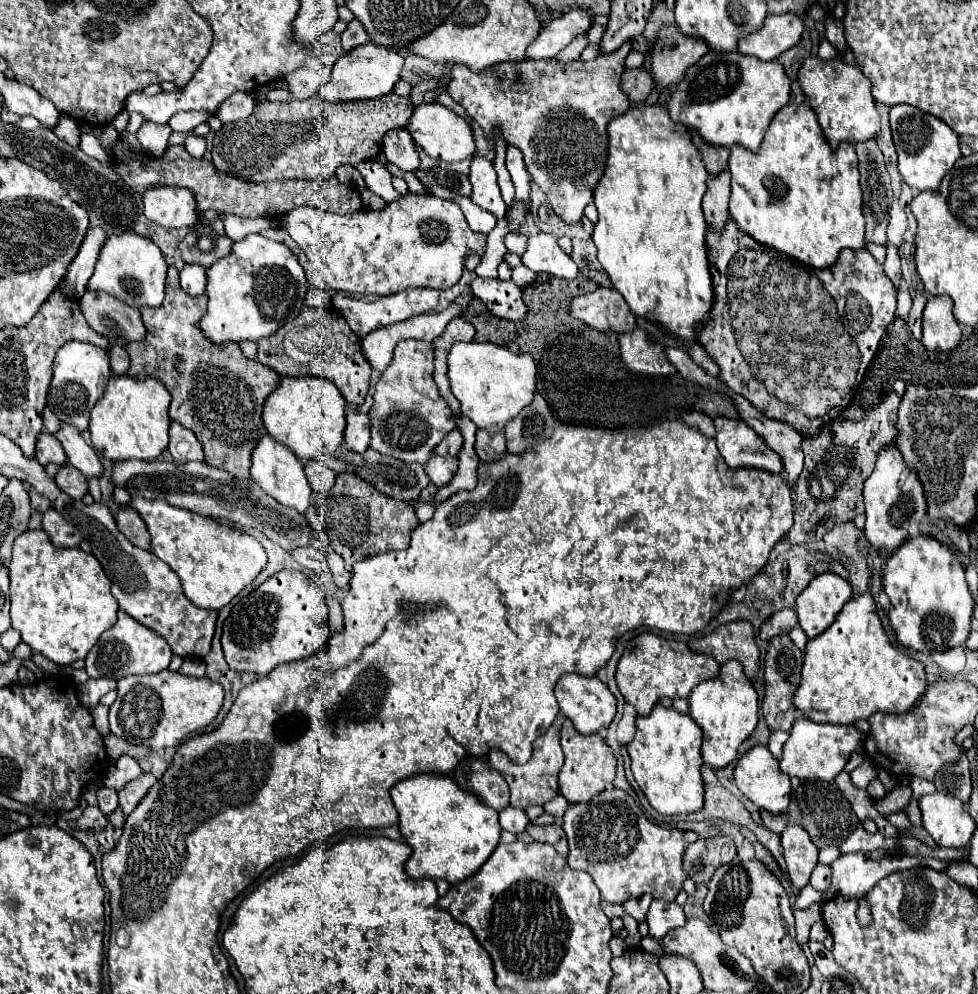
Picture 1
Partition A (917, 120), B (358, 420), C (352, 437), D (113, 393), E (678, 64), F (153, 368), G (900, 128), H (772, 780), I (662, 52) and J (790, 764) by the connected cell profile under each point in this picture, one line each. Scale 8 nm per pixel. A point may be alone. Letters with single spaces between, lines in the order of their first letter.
A G
B C
D
E I
F
H
J

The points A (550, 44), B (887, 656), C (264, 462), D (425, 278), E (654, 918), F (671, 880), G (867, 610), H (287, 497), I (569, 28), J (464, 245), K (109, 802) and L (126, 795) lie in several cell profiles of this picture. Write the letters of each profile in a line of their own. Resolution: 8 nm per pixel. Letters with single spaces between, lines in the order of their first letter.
A I
B G
C H
D J
E
F
K
L

